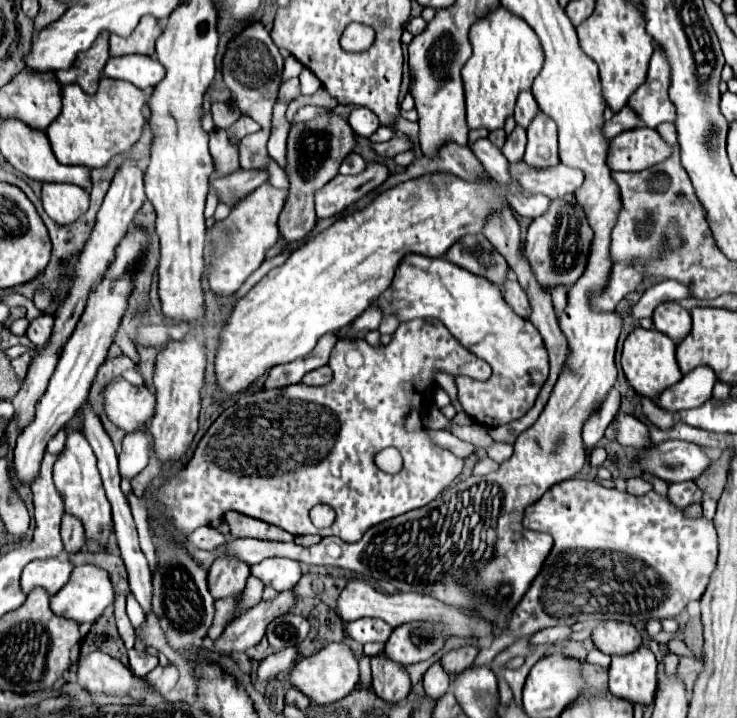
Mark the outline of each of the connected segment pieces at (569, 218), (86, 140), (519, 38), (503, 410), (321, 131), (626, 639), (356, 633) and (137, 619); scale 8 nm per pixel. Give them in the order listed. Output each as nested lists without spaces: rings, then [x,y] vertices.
[[[566,194],[552,200],[546,214],[532,220],[526,234],[524,254],[528,256],[528,262],[532,264],[532,270],[536,272],[536,278],[540,280],[540,284],[544,284],[544,288],[550,288],[554,284],[572,286],[586,270],[592,238],[594,230],[588,224],[584,206],[576,204],[574,194]]]
[[[102,78],[96,94],[86,94],[78,84],[68,84],[62,88],[62,112],[46,128],[48,140],[60,164],[78,164],[86,168],[102,168],[114,156],[130,152],[130,148],[140,140],[144,124],[144,108],[148,106],[150,94],[128,82]]]
[[[498,8],[492,16],[478,20],[470,28],[472,56],[462,68],[466,90],[466,122],[470,130],[486,128],[488,132],[504,128],[508,116],[514,114],[518,94],[532,86],[542,68],[542,52],[536,34],[528,24],[512,16],[506,8]]]
[[[408,254],[398,264],[388,290],[384,290],[372,306],[378,306],[384,316],[396,316],[400,322],[414,318],[438,320],[470,352],[492,366],[492,376],[486,382],[478,382],[470,376],[454,376],[458,400],[474,422],[494,428],[522,418],[534,406],[534,400],[548,378],[548,352],[540,332],[530,320],[520,318],[508,308],[496,284],[472,276],[468,270],[446,258]]]
[[[326,108],[322,116],[316,116],[310,122],[298,122],[290,126],[286,152],[286,174],[290,180],[290,192],[278,218],[278,228],[290,244],[300,242],[314,228],[316,214],[312,208],[312,192],[316,192],[316,188],[322,188],[338,174],[342,160],[354,150],[354,146],[356,138],[350,122],[330,108]]]
[[[606,620],[594,628],[592,642],[604,654],[628,654],[640,646],[642,638],[632,624]]]
[[[360,618],[360,620],[346,624],[346,634],[360,644],[386,642],[390,632],[392,632],[392,628],[384,622],[380,622],[378,618]]]
[[[131,593],[126,598],[126,613],[133,628],[135,629],[136,634],[139,634],[142,623],[145,620],[145,614]]]

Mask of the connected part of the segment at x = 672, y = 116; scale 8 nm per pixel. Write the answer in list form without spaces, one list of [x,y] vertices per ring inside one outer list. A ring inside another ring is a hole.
[[[660,48],[654,50],[648,78],[638,88],[636,96],[628,106],[638,114],[642,126],[658,128],[664,122],[676,122],[676,108],[668,98],[668,64],[664,64],[664,54]]]

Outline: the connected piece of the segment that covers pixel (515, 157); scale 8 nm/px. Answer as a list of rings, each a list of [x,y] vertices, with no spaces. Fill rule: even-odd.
[[[516,126],[514,132],[506,138],[502,154],[506,156],[506,160],[510,160],[512,164],[516,164],[516,162],[522,160],[524,148],[526,148],[526,130],[520,128],[520,126]]]

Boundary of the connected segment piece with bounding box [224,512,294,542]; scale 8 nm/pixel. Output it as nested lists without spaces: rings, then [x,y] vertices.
[[[228,512],[224,520],[230,526],[232,538],[258,538],[258,540],[270,540],[270,542],[294,542],[294,536],[272,526],[264,524],[262,520],[252,520],[250,516],[240,516],[238,512]]]

